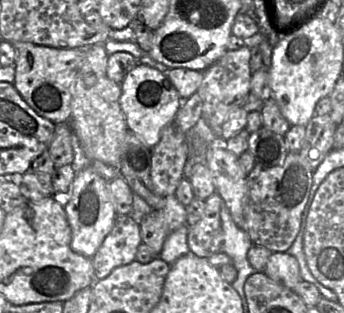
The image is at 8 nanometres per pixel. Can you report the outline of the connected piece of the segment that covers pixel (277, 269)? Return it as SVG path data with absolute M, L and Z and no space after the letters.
M272 252L263 273L291 290L303 280L297 259L288 252Z

